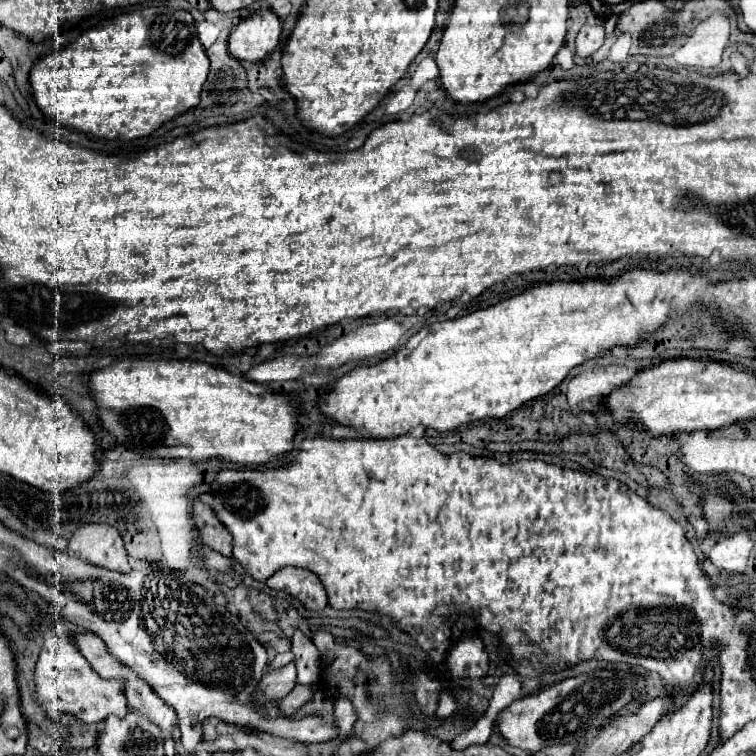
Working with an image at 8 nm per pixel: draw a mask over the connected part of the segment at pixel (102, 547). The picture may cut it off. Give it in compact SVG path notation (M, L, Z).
M83 523L71 535L67 553L75 553L87 563L129 573L127 551L119 531L109 523Z

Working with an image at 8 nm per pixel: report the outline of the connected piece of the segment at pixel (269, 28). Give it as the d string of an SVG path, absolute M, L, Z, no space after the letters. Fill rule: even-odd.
M257 11L229 35L229 53L239 61L263 61L279 43L281 19L271 11Z

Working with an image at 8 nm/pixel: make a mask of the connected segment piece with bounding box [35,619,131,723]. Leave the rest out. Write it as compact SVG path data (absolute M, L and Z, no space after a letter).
M43 619L37 623L35 631L43 639L43 649L35 667L37 697L53 719L59 719L63 713L73 713L83 723L101 723L109 715L123 719L131 711L125 697L125 681L103 679L101 675L97 675L77 649L73 641L75 637L57 633L55 623L47 621L47 625L43 625Z

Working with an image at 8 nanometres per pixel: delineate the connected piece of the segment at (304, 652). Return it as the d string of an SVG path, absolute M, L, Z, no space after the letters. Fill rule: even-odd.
M295 629L291 641L293 641L291 643L293 663L297 667L297 683L299 685L317 683L317 679L319 679L319 653L317 653L317 647L299 629Z

